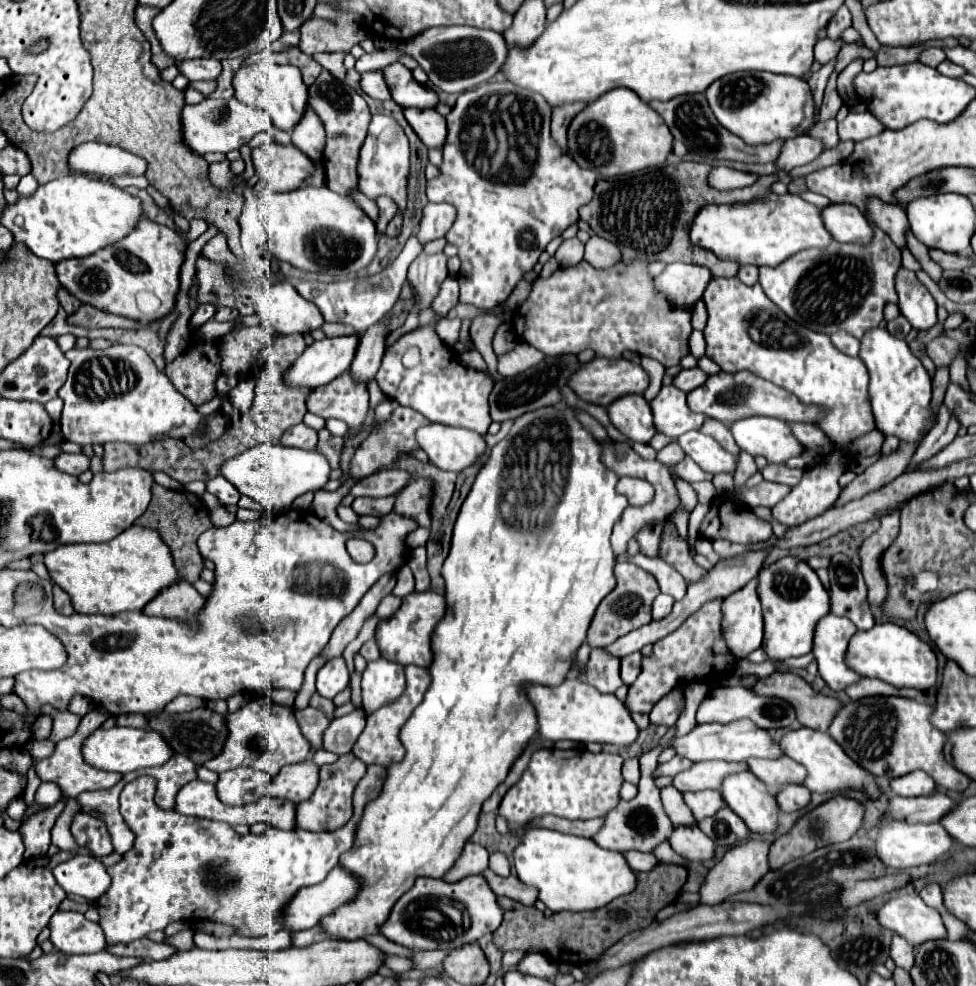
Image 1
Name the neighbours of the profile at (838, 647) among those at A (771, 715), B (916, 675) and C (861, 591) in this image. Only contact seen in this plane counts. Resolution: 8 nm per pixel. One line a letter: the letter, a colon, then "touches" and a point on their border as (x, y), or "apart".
A: apart
B: touches (845, 655)
C: touches (845, 617)

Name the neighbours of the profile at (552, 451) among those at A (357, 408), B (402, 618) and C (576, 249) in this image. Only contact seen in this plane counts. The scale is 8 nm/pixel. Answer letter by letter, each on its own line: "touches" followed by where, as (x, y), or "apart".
A: apart
B: touches (434, 628)
C: apart

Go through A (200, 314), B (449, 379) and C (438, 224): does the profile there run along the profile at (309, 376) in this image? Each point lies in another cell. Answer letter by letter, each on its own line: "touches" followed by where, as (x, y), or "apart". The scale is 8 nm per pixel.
A: apart
B: apart
C: apart

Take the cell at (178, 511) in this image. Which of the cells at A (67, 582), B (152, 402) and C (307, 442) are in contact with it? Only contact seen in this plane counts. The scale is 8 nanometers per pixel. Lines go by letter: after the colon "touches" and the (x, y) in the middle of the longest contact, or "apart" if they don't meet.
A: touches (164, 545)
B: apart
C: apart

